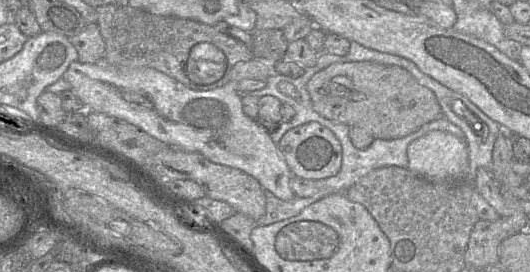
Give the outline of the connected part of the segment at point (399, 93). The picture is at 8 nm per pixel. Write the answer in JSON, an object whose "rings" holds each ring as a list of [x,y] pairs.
{"rings":[[[374,62],[333,63],[315,73],[307,83],[313,109],[321,116],[347,126],[364,128],[375,139],[398,139],[405,137],[423,125],[443,116],[435,94],[418,81],[406,69],[396,65]]]}

